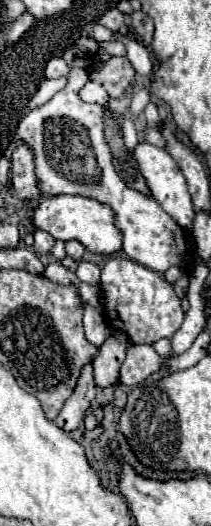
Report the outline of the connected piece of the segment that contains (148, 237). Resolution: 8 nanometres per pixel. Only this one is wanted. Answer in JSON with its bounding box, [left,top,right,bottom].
[17,68,193,272]

